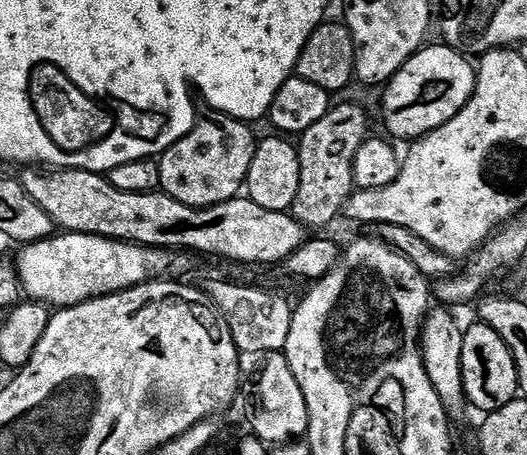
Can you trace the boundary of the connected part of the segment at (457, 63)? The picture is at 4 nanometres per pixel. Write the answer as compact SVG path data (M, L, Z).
M429 44L421 48L384 87L381 112L388 132L399 140L414 142L423 139L435 129L443 128L467 105L469 98L475 92L476 71L476 67L468 57L446 44L440 46Z

